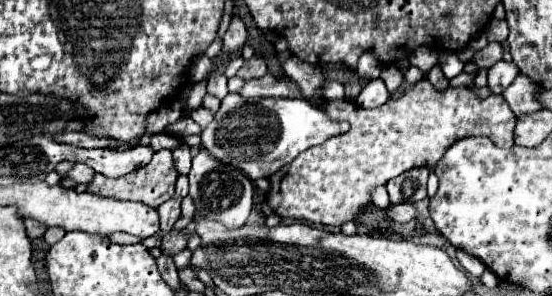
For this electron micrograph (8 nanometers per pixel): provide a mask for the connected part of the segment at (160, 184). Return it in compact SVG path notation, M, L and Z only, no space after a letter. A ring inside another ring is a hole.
M159 150L147 166L143 166L141 170L135 170L135 172L123 176L123 178L113 180L113 178L105 178L103 174L95 174L93 182L87 186L87 192L107 196L107 198L115 198L115 200L139 200L139 202L145 202L149 206L161 206L163 202L167 202L173 196L177 176L179 174L173 166L171 150Z

